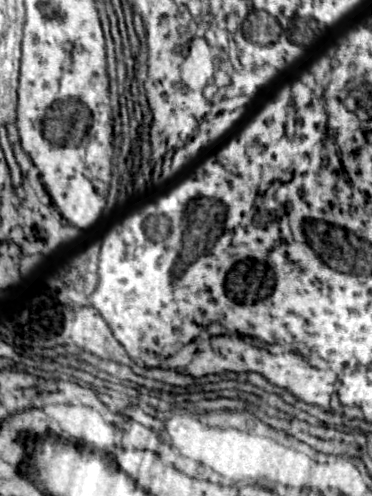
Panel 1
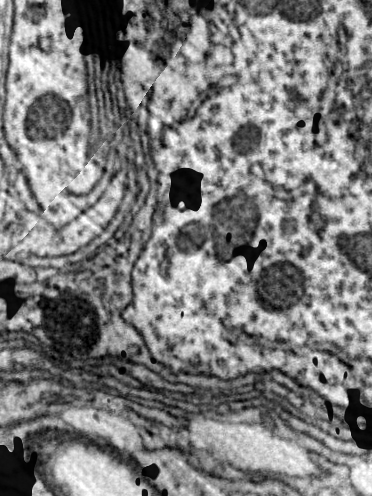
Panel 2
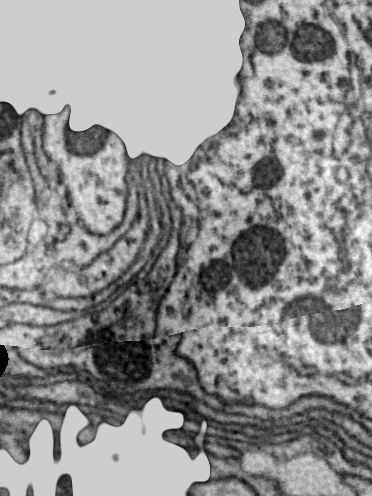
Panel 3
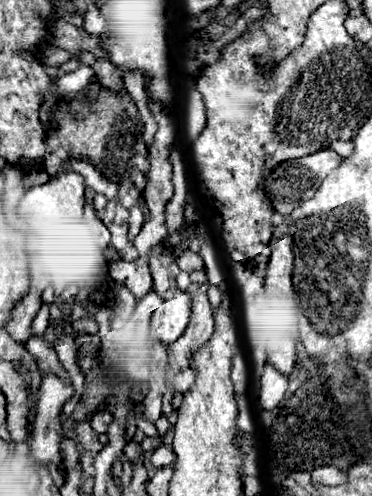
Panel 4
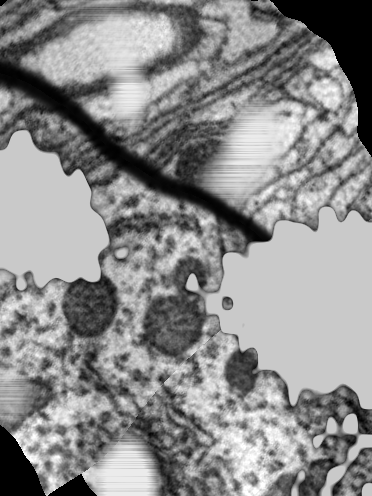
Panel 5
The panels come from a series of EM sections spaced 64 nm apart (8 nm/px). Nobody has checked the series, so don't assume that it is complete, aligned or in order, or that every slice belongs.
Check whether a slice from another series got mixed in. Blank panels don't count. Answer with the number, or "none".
4

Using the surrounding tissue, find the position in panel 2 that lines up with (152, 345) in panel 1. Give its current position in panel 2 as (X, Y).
(181, 355)

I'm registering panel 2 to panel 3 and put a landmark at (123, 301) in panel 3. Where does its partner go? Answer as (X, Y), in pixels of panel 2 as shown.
(101, 258)

